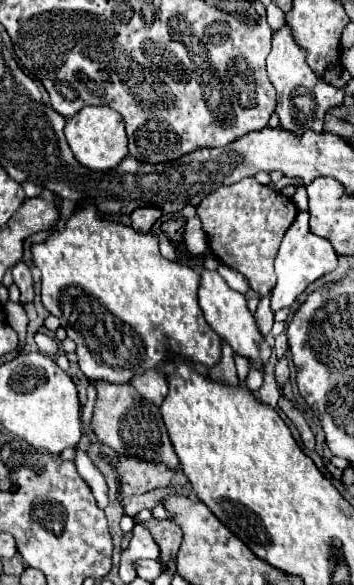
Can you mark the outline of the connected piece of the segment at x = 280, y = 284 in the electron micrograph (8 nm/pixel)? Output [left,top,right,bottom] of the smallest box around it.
[270,211,338,310]

